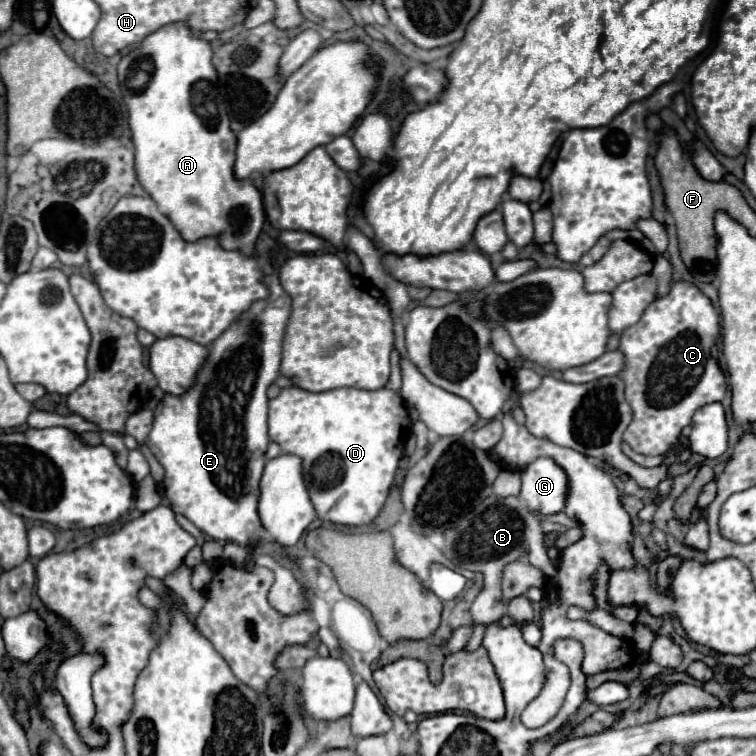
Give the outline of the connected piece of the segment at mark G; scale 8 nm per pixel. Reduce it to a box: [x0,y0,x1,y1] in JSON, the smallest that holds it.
[520,458,568,514]

